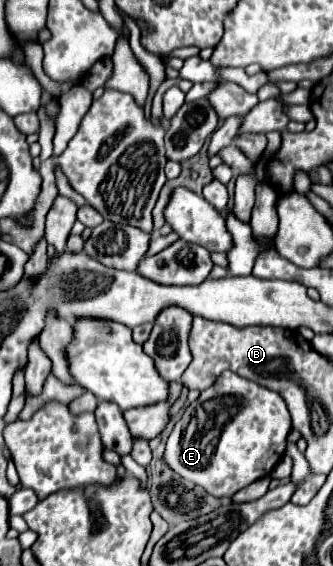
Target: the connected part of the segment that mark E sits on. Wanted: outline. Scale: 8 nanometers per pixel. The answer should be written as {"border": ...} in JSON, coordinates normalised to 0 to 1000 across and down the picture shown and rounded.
{"border":[[[667,657],[667,664],[619,689],[601,693],[595,707],[565,714],[547,739],[523,749],[498,795],[492,795],[492,820],[517,827],[553,848],[571,848],[607,859],[637,876],[703,876],[715,866],[739,862],[745,855],[805,841],[817,827],[841,816],[859,795],[859,770],[871,763],[871,728],[847,700],[835,693],[805,689],[757,671],[739,671],[703,657]]]}

